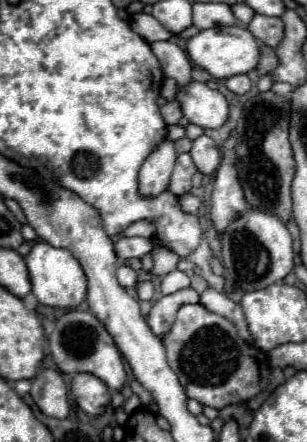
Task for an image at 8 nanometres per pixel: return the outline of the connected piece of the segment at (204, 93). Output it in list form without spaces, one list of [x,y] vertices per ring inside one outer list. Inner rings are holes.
[[[203,82],[181,86],[175,94],[183,116],[201,128],[219,128],[229,116],[229,104],[219,90],[211,90]]]

